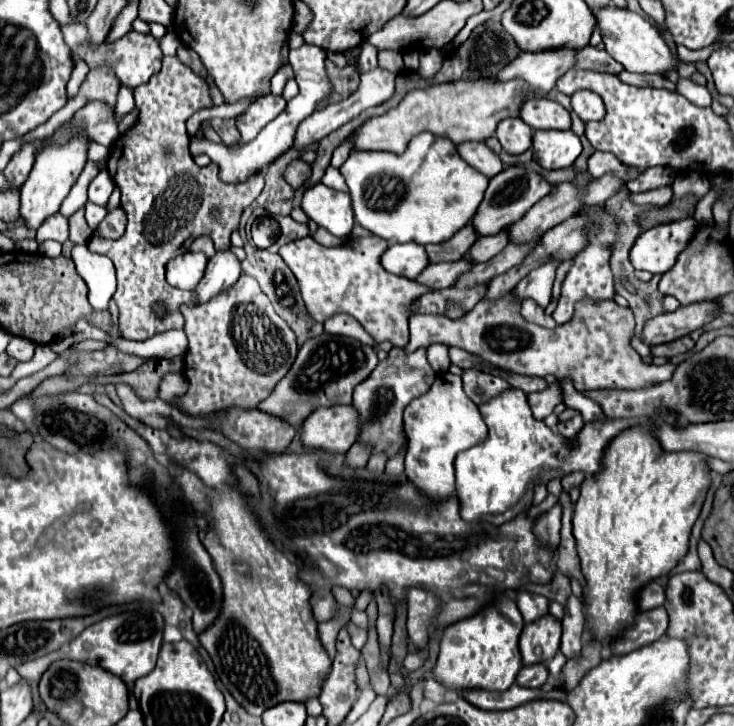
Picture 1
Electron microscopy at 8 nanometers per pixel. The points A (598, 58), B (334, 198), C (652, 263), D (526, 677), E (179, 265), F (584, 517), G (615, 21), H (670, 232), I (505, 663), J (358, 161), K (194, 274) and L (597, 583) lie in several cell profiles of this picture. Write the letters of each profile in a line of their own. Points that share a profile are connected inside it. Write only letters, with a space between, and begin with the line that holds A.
A
B
C H
D
E K
F L
G
I
J

